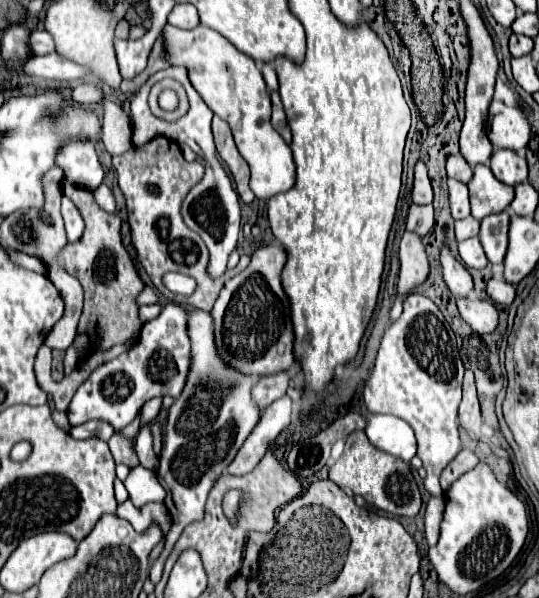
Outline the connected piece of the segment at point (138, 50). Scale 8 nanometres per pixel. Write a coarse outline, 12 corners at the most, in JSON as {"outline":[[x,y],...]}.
{"outline":[[158,31],[142,39],[114,39],[122,79],[144,70]]}

